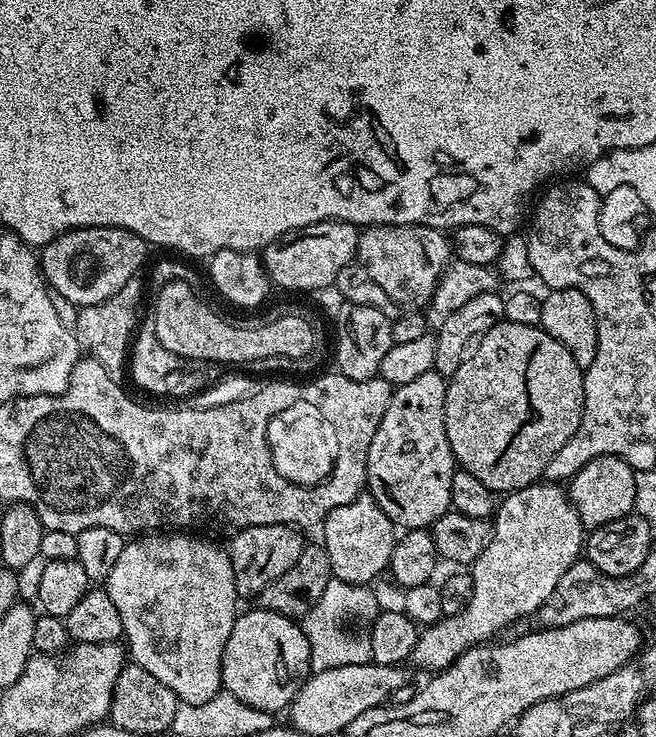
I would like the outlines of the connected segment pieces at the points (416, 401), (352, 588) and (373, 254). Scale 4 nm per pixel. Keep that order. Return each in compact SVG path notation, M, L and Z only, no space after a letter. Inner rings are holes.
M434 370L399 385L390 398L390 406L386 406L386 414L382 414L382 422L378 422L378 430L374 430L374 442L370 442L367 491L376 499L378 506L382 506L392 523L404 530L431 529L436 520L452 507L450 481L454 479L458 465L446 438L444 407L447 389L446 377Z
M333 578L326 584L321 598L301 619L300 625L310 642L311 668L314 674L337 666L369 664L372 661L369 642L365 637L352 636L344 624L345 620L369 621L380 611L378 598L372 588L362 584L350 584Z
M373 224L360 232L360 241L354 258L338 274L334 285L335 291L344 295L343 299L350 304L374 306L386 315L397 318L411 312L423 313L431 305L432 291L436 289L441 272L453 259L453 241L441 229L431 228L425 224Z

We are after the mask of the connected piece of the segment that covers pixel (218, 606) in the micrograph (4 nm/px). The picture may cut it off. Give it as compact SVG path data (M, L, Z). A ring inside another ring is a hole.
M144 534L129 539L106 581L106 590L122 614L123 639L131 659L142 670L150 670L158 682L166 682L185 704L210 702L221 692L222 654L238 615L232 563L223 547L208 540L196 534Z

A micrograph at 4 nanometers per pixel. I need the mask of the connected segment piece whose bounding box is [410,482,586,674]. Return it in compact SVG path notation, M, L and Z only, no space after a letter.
M537 482L520 488L517 492L507 493L499 501L494 513L492 537L482 550L482 554L471 565L474 594L470 594L470 602L462 611L453 616L445 616L436 624L429 624L423 629L414 646L410 660L420 668L429 668L435 674L448 668L467 648L491 641L495 632L503 630L507 624L520 620L523 616L537 613L554 594L562 574L570 570L575 560L581 559L582 549L586 544L586 529L578 518L574 506L568 500L568 493L559 483Z

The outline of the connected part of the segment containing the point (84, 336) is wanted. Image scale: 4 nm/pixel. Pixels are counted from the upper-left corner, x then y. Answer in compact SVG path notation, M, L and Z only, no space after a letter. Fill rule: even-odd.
M134 278L130 282L126 282L126 286L122 286L122 290L118 290L110 298L77 311L74 331L81 349L91 359L97 360L110 374L110 378L114 378L117 382L123 381L123 376L125 379L126 369L130 364L132 341L142 320L140 295L143 292L144 288L139 284L139 279Z

